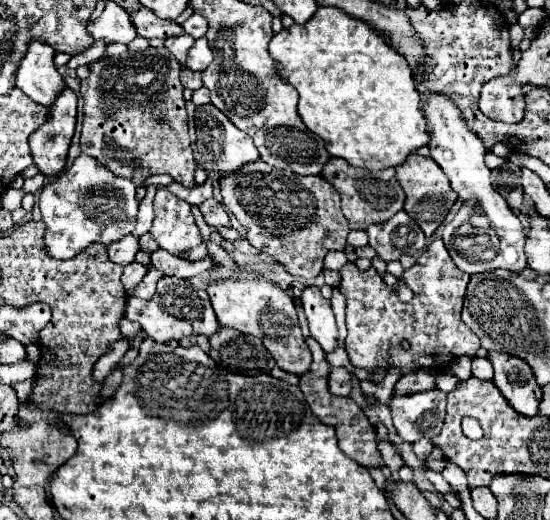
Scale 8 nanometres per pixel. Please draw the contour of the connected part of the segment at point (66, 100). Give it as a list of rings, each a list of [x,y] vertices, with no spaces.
[[[66,87],[66,91],[62,91],[62,95],[58,95],[58,99],[54,101],[54,107],[48,107],[46,123],[30,135],[30,149],[34,163],[38,165],[40,173],[44,173],[46,177],[54,177],[64,169],[74,127],[76,127],[76,95],[70,87]]]

